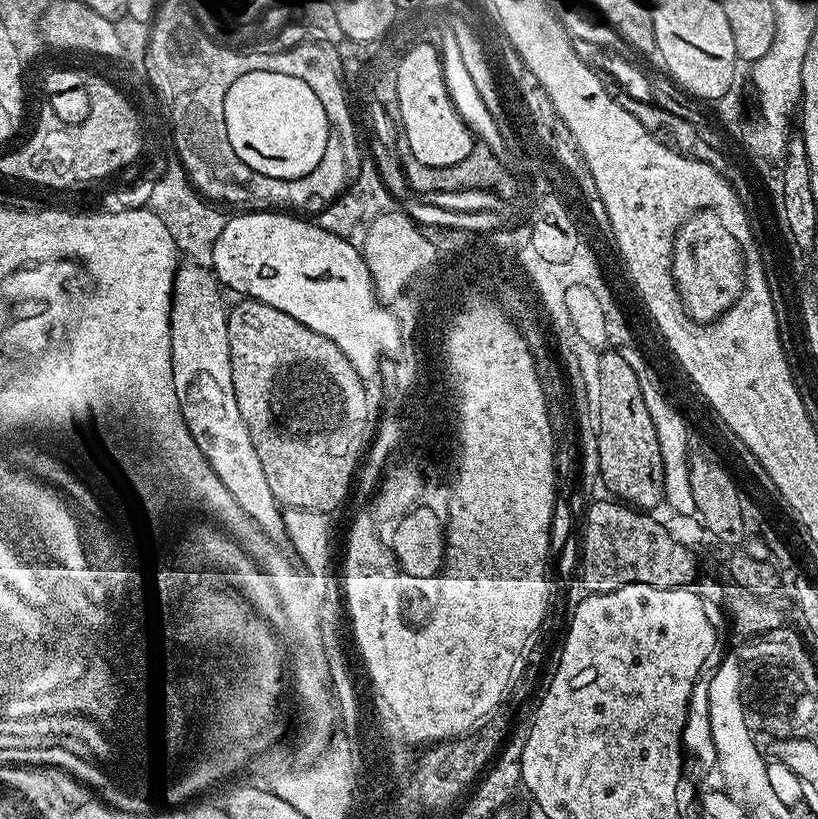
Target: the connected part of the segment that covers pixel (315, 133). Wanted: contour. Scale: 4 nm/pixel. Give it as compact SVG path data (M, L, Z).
M259 72L240 80L229 92L227 124L247 157L261 171L273 169L278 176L300 176L300 172L318 166L326 153L326 112L318 96L296 77Z

